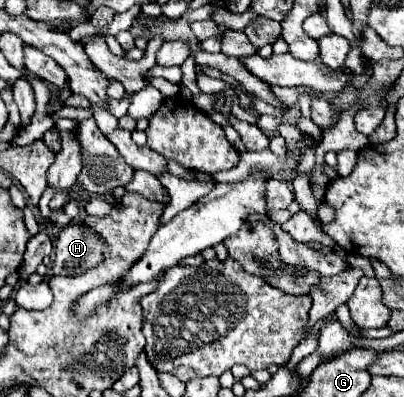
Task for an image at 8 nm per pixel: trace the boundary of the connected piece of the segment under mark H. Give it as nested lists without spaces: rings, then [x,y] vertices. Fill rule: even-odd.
[[[71,223],[55,241],[51,275],[79,275],[101,261],[103,241],[83,223]]]

